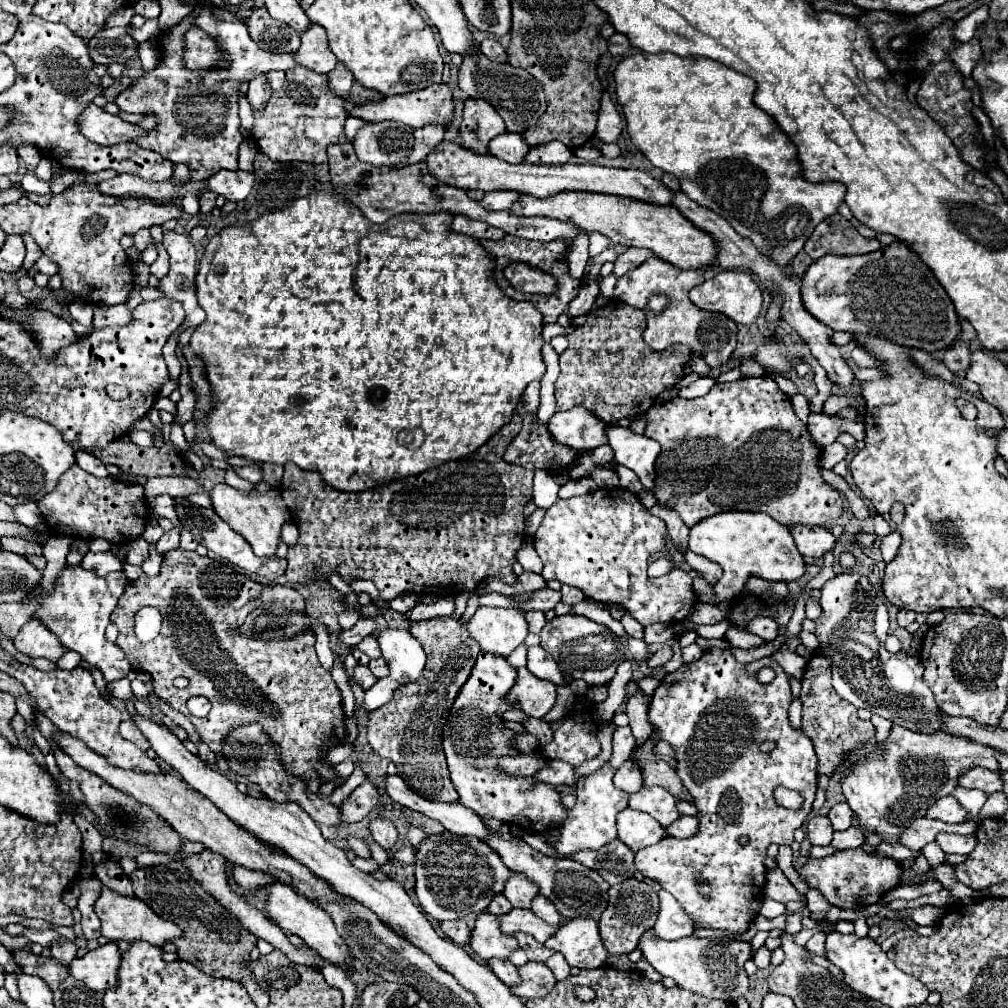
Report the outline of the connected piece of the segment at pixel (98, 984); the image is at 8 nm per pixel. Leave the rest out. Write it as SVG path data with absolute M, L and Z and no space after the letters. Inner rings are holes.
M109 942L95 950L89 950L85 956L75 958L69 964L69 972L75 980L83 982L95 992L105 992L117 986L117 972L121 964L121 952L117 944Z

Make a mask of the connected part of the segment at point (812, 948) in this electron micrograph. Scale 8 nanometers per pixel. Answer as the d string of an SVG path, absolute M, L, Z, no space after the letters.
M815 934L815 936L813 936L809 942L807 942L807 950L809 950L811 954L825 956L823 948L825 948L825 936L823 936L823 934Z

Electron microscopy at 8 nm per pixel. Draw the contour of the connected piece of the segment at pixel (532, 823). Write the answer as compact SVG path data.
M479 652L477 662L471 670L469 680L457 694L445 728L443 728L443 750L449 766L451 782L459 792L459 802L465 808L475 810L483 818L495 818L505 824L515 824L525 832L545 832L547 828L561 826L569 808L563 806L561 794L555 786L535 780L533 776L509 776L497 768L499 760L505 756L519 756L515 748L515 732L505 728L501 718L507 710L519 710L507 700L511 688L515 686L517 670L509 666L507 660L499 656L489 656L489 652Z

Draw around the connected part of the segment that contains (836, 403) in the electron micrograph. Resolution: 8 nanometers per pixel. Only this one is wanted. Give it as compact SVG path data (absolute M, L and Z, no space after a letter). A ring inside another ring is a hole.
M831 395L829 396L829 400L827 400L827 406L823 406L823 412L825 414L837 414L837 412L841 412L843 408L849 408L849 404L859 404L861 402L861 406L865 406L865 400L863 400L863 396L859 395L855 396L837 396Z

